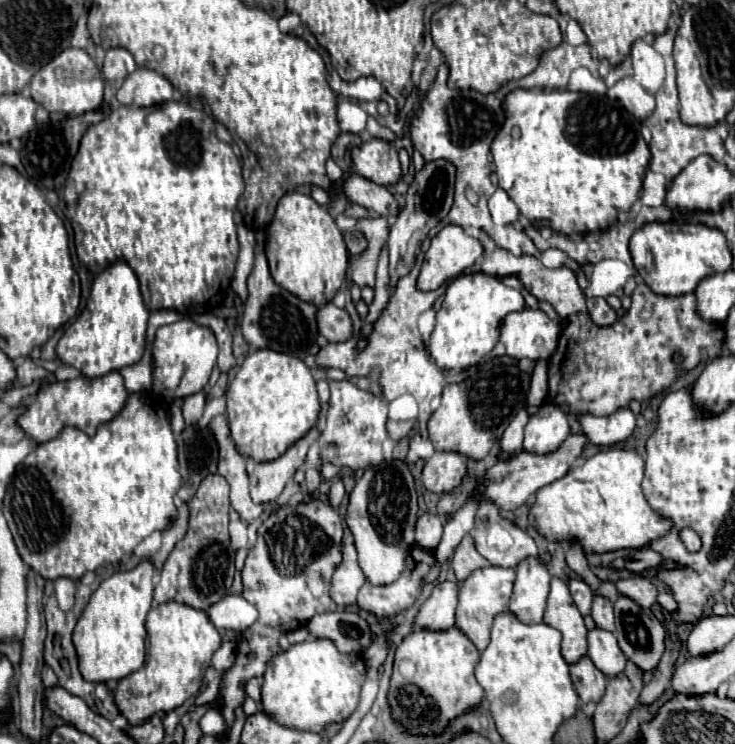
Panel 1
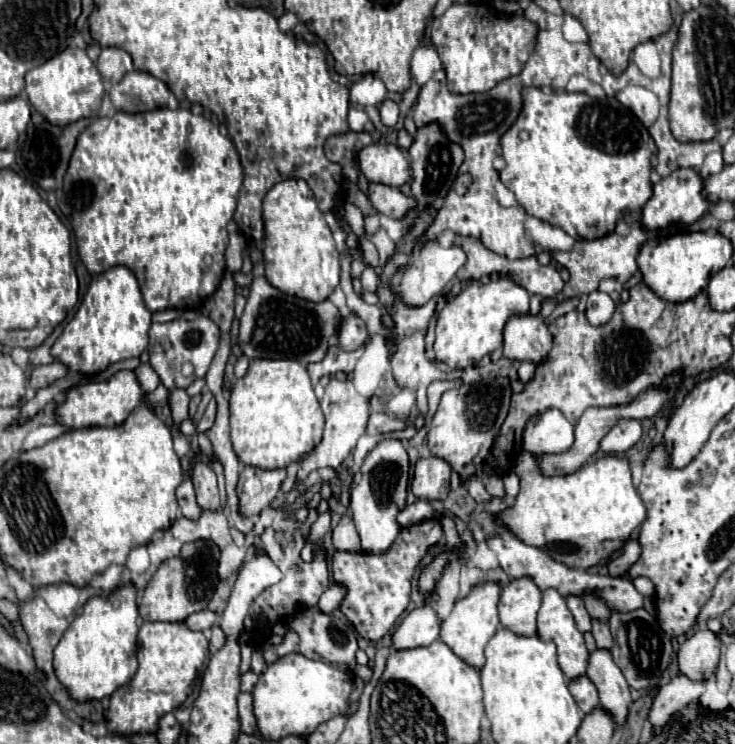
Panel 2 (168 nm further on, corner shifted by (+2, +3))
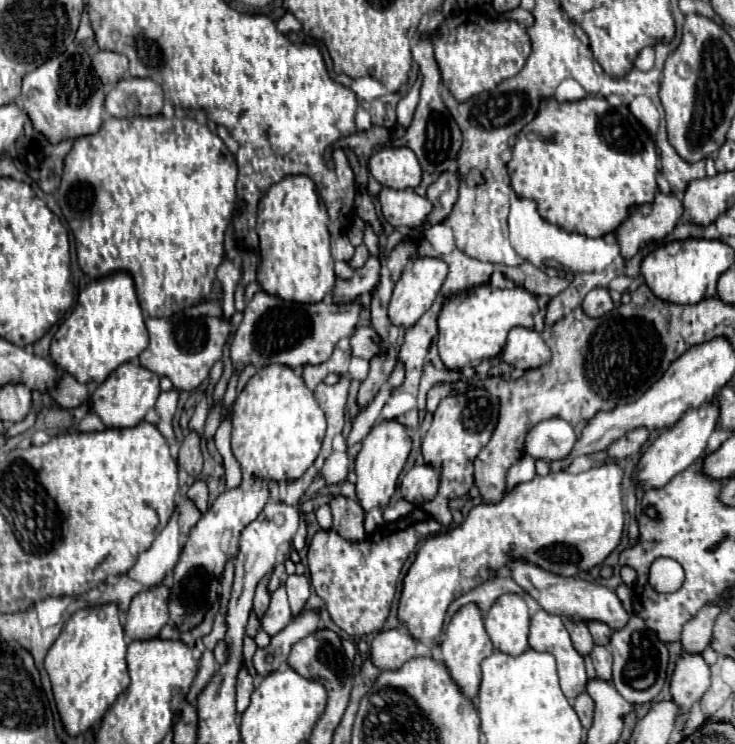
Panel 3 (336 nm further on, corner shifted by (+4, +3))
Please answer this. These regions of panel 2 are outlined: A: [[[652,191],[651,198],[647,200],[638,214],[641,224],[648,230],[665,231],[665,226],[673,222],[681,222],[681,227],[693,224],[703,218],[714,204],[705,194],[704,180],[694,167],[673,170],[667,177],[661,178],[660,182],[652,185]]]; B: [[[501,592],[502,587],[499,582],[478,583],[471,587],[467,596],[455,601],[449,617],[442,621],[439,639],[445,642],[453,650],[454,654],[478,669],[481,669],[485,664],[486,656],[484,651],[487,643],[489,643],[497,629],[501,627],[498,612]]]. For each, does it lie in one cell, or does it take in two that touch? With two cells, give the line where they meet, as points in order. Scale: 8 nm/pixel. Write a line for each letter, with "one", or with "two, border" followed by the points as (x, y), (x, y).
A: one
B: one

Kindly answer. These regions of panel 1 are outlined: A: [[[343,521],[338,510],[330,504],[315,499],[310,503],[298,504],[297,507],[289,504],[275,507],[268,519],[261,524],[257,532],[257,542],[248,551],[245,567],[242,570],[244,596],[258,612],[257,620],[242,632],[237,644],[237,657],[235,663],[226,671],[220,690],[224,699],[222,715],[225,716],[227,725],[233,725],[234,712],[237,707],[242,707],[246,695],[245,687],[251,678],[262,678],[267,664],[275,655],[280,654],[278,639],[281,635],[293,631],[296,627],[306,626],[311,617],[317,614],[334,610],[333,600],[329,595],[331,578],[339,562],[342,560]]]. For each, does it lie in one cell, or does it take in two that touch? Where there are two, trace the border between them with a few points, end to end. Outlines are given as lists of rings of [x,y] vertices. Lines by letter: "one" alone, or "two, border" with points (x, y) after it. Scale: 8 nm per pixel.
A: one

